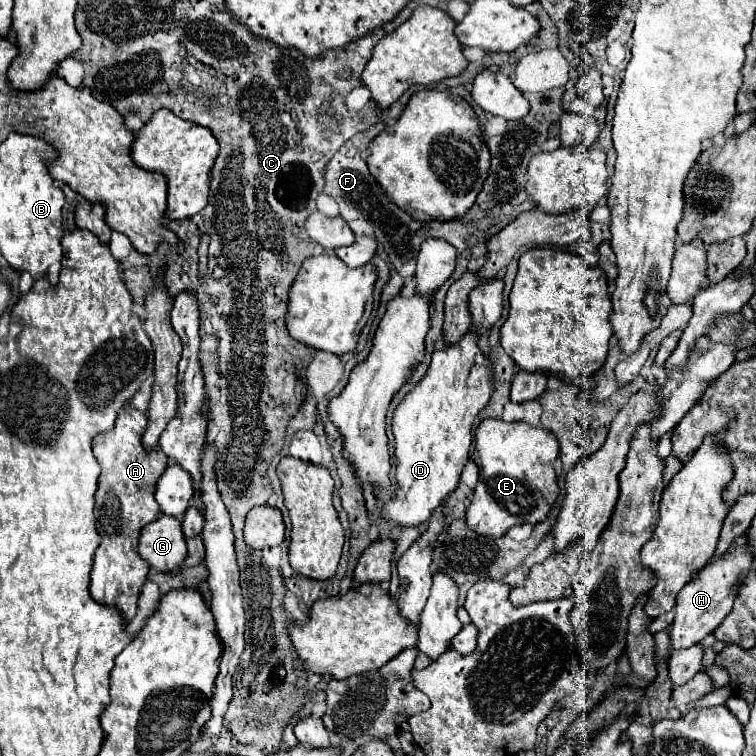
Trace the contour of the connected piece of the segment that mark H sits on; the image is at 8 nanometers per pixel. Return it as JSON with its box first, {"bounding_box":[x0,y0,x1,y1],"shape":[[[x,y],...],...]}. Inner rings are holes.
{"bounding_box":[670,546,752,650],"shape":[[[738,546],[714,562],[706,564],[700,574],[694,574],[694,578],[680,590],[676,598],[674,608],[674,624],[670,628],[670,646],[674,650],[682,650],[688,646],[698,644],[704,636],[712,634],[722,620],[730,614],[732,602],[738,592],[738,582],[748,574],[752,564],[752,552],[748,546]]]}

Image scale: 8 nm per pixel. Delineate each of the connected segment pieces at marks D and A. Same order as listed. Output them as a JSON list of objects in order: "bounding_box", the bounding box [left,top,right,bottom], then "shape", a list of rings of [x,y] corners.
[{"bounding_box":[384,330,492,528],"shape":[[[472,330],[458,344],[438,342],[430,370],[394,412],[392,434],[398,490],[384,506],[384,518],[402,526],[424,528],[428,524],[432,512],[458,488],[460,472],[468,462],[474,418],[488,406],[492,392],[492,362],[480,350]]]},{"bounding_box":[90,404,168,622],"shape":[[[126,404],[116,418],[116,426],[108,434],[100,434],[94,442],[94,456],[102,468],[96,490],[96,528],[102,538],[92,566],[90,594],[96,602],[104,602],[120,608],[126,622],[136,616],[136,600],[142,584],[146,582],[148,562],[138,556],[140,530],[160,516],[158,502],[154,500],[156,482],[168,466],[168,456],[160,450],[146,450],[142,434],[146,430],[146,412]]]}]

